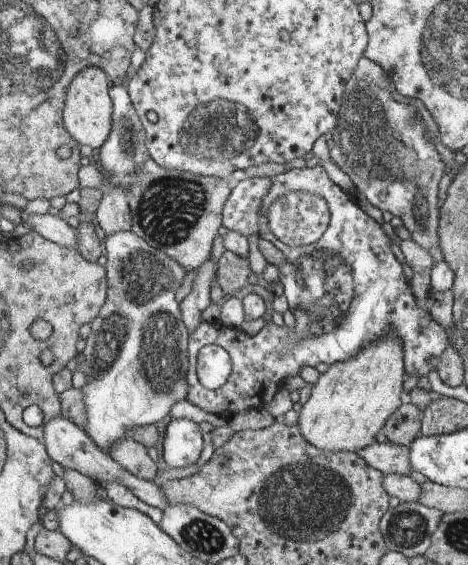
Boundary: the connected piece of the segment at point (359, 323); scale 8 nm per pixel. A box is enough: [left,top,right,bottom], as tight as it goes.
[186,166,448,422]

